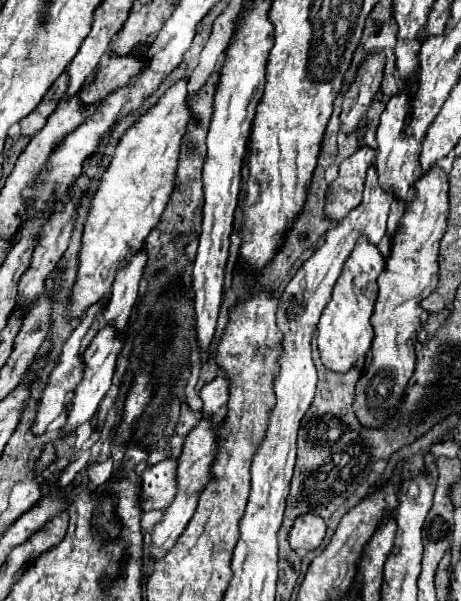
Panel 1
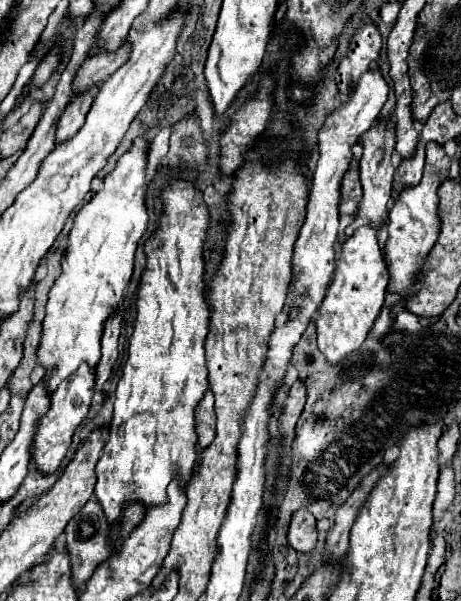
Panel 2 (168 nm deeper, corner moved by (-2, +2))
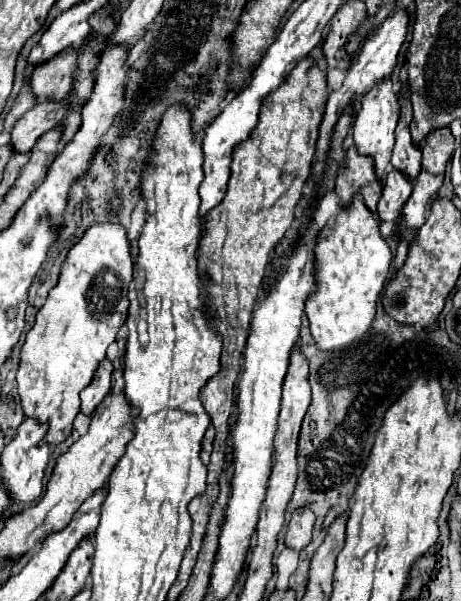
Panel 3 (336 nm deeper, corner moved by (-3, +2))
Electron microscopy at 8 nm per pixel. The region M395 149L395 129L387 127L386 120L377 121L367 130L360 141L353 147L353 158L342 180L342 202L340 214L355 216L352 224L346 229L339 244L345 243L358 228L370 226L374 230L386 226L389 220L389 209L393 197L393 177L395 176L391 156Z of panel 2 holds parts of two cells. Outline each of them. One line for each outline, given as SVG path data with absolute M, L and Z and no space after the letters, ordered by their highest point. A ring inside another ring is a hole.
M386 120L377 121L370 130L367 130L360 139L363 153L359 162L360 183L362 183L363 196L352 224L346 229L339 244L345 243L358 228L370 226L374 230L386 226L389 220L389 209L393 197L393 177L395 176L391 156L395 149L395 129L387 127Z
M358 141L353 147L353 158L348 167L348 171L344 174L342 180L342 202L339 209L340 214L355 216L358 213L359 204L362 201L363 189L360 183L359 162L363 153L363 145Z

